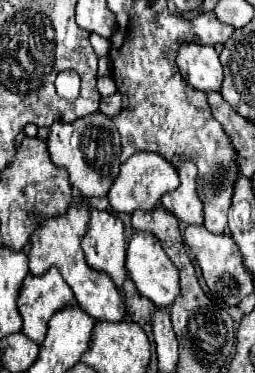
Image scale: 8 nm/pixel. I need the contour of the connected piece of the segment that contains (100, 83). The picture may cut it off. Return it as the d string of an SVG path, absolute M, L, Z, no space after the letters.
M101 76L101 78L97 78L97 88L99 88L101 96L111 96L111 94L117 92L117 90L115 90L115 80L111 80L111 76Z

